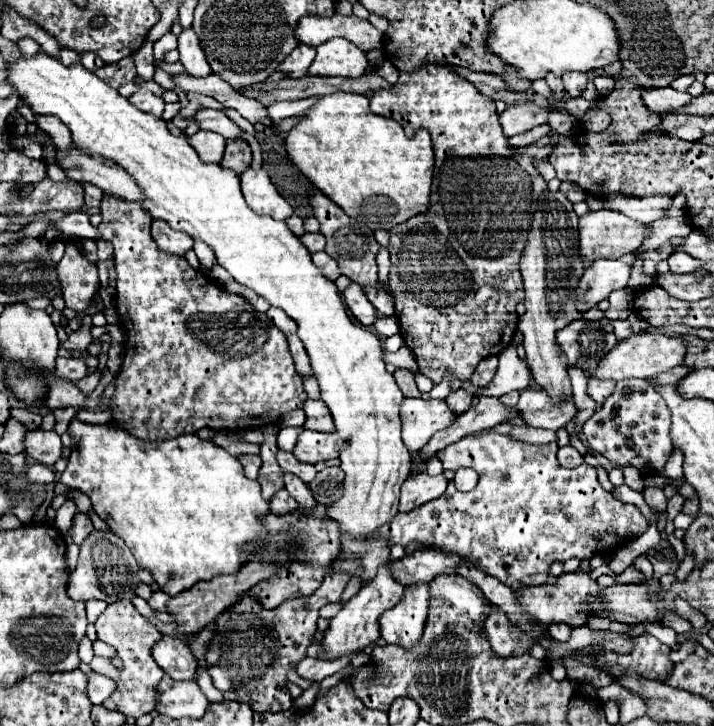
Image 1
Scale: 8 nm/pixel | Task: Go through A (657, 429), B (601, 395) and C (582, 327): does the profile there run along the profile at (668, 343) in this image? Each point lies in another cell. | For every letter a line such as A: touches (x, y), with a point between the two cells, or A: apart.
A: touches (632, 377)
B: touches (603, 378)
C: touches (603, 356)

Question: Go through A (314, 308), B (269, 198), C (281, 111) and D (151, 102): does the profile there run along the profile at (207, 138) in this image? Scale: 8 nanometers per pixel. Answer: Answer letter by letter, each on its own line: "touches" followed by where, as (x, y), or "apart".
A: touches (198, 154)
B: apart
C: apart
D: apart

